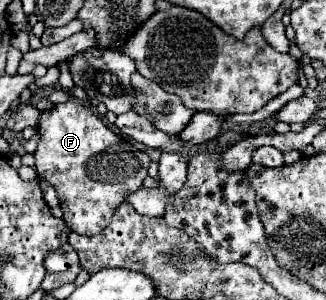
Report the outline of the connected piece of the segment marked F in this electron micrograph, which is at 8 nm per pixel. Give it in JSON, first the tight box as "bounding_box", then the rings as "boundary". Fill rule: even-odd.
{"bounding_box":[34,99,150,235],"boundary":[[[68,99],[66,103],[42,111],[38,133],[40,141],[34,151],[36,171],[56,189],[64,211],[64,223],[70,231],[80,235],[100,233],[126,193],[138,191],[148,175],[150,157],[130,147],[128,141],[118,139],[120,135],[110,131],[92,109],[82,107],[78,99]]]}

